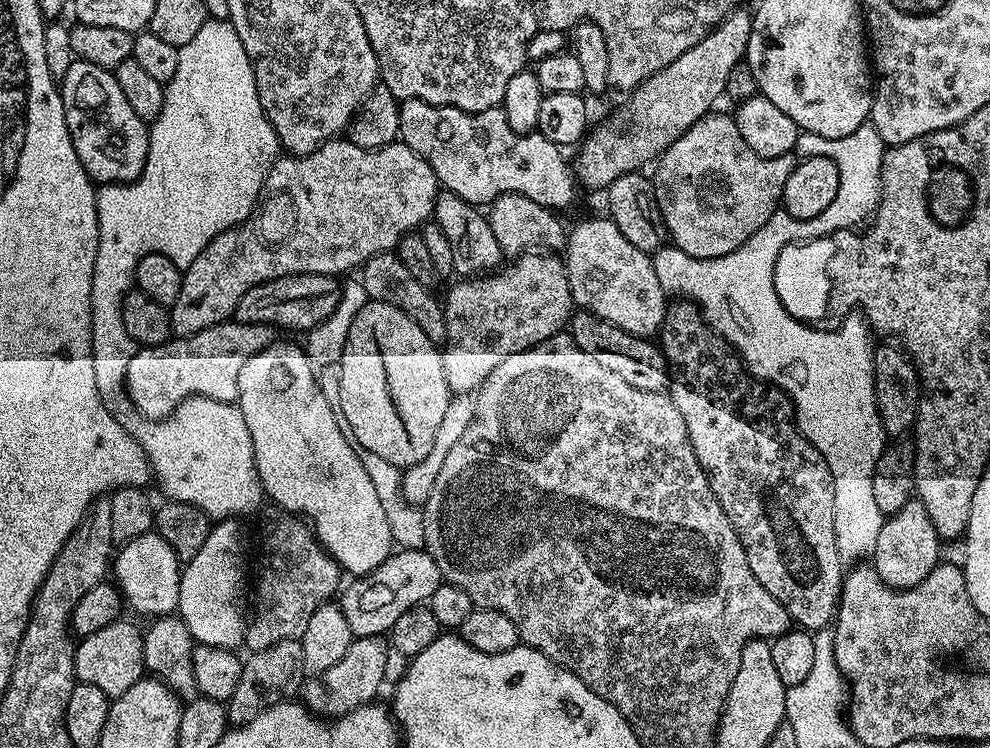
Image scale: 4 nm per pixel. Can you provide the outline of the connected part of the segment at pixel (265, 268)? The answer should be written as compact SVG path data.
M337 138L328 140L325 144L318 146L313 152L305 156L281 155L276 163L273 164L272 169L268 171L267 178L264 179L264 190L260 193L259 201L254 211L252 211L252 215L247 220L237 224L235 228L215 236L202 250L202 254L198 254L198 258L194 258L194 262L187 265L184 272L182 290L178 294L178 298L170 306L173 337L179 338L190 334L198 334L210 326L225 323L235 313L238 302L242 302L242 294L246 294L246 290L250 290L254 286L265 284L268 280L277 280L283 276L301 276L307 272L318 274L319 276L339 277L341 275L340 272L348 272L351 268L353 270L359 269L377 252L393 251L407 232L419 229L435 213L437 195L438 185L434 170L430 170L427 162L422 158L418 158L414 154L414 150L410 150L410 146L406 146L403 142L387 144L384 148L366 150L365 148L354 146L347 138Z

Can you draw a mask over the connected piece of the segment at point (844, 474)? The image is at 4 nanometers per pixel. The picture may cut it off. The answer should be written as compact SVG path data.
M778 210L766 222L766 226L762 226L754 234L750 234L750 238L746 238L746 242L742 242L742 246L738 246L738 250L734 250L725 256L718 258L710 258L703 260L702 258L694 258L690 254L683 252L681 248L675 246L665 246L652 256L652 265L654 266L654 274L658 274L658 282L662 285L665 293L672 294L672 292L681 292L685 301L691 302L693 305L699 307L701 316L704 317L705 324L716 332L728 344L736 349L739 357L744 362L745 368L756 377L757 380L765 381L785 392L788 393L793 405L794 415L796 418L796 427L799 428L800 433L811 442L816 449L822 454L822 458L830 466L830 474L834 482L834 538L838 542L838 554L840 555L840 563L844 566L852 566L857 562L863 561L865 557L872 553L874 546L878 542L878 534L882 530L885 517L882 510L878 510L878 506L874 502L874 482L872 475L876 469L878 458L884 453L886 447L886 433L882 422L880 421L880 411L876 405L876 369L872 366L872 358L874 355L874 343L872 340L874 333L868 326L868 321L864 319L859 311L852 310L852 313L837 326L833 332L823 332L820 326L809 326L800 320L796 320L790 313L783 308L782 302L779 301L778 294L775 293L775 263L778 262L778 256L783 248L788 244L796 241L805 241L809 239L810 232L809 221L799 220L790 215L789 212Z

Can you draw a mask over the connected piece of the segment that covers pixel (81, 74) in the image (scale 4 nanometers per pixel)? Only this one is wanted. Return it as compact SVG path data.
M75 59L59 89L74 150L89 178L97 185L131 184L136 180L146 166L149 125L134 114L115 75L109 69Z

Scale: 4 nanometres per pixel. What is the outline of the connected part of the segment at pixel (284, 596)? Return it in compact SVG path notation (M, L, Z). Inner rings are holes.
M291 514L281 517L264 540L260 581L254 584L256 617L247 621L244 630L243 647L248 648L249 653L270 650L270 646L278 642L299 640L306 630L306 622L310 622L310 614L314 614L318 606L329 603L341 587L342 569L321 546L311 527Z

